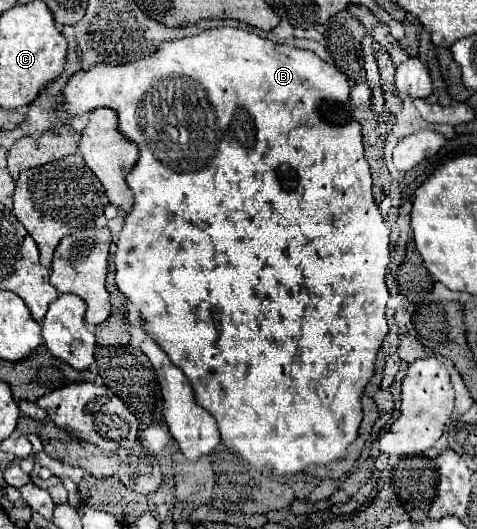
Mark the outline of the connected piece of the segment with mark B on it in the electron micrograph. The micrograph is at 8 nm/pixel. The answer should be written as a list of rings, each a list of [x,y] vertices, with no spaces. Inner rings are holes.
[[[216,27],[216,29],[202,29],[196,35],[190,37],[180,37],[180,39],[172,39],[162,43],[154,53],[124,63],[124,65],[104,65],[98,63],[94,67],[90,67],[88,71],[78,71],[74,77],[68,79],[68,83],[64,85],[62,93],[60,93],[60,107],[52,109],[58,111],[58,115],[68,115],[68,117],[78,117],[88,113],[90,109],[96,107],[108,107],[118,115],[118,131],[130,139],[130,143],[138,145],[140,149],[140,157],[138,163],[132,167],[132,171],[126,175],[126,183],[134,193],[134,207],[128,213],[124,227],[120,231],[120,239],[116,243],[116,285],[118,289],[136,305],[136,309],[140,311],[140,315],[146,319],[148,323],[148,331],[154,335],[156,343],[168,353],[168,357],[172,359],[172,363],[190,379],[194,393],[196,393],[196,401],[208,409],[216,421],[218,421],[218,429],[222,439],[234,449],[238,451],[248,463],[252,463],[258,471],[270,471],[274,475],[290,475],[290,473],[300,473],[304,467],[308,465],[326,465],[334,459],[340,459],[346,455],[348,445],[356,439],[358,435],[358,427],[362,421],[362,405],[360,405],[360,397],[364,393],[366,383],[372,379],[374,375],[374,363],[376,363],[376,353],[388,333],[388,325],[386,325],[386,301],[388,301],[388,289],[384,283],[384,275],[386,275],[386,265],[390,263],[390,239],[388,239],[388,229],[382,221],[382,215],[378,211],[378,205],[374,203],[372,197],[372,175],[368,169],[368,163],[364,159],[364,147],[362,147],[362,133],[360,133],[360,123],[354,119],[352,115],[352,107],[350,107],[350,85],[348,79],[342,71],[338,71],[334,65],[326,63],[324,59],[320,59],[314,51],[308,49],[298,49],[298,47],[290,47],[290,45],[278,45],[272,43],[270,39],[264,39],[256,33],[244,31],[244,29],[234,29],[234,27]]]

